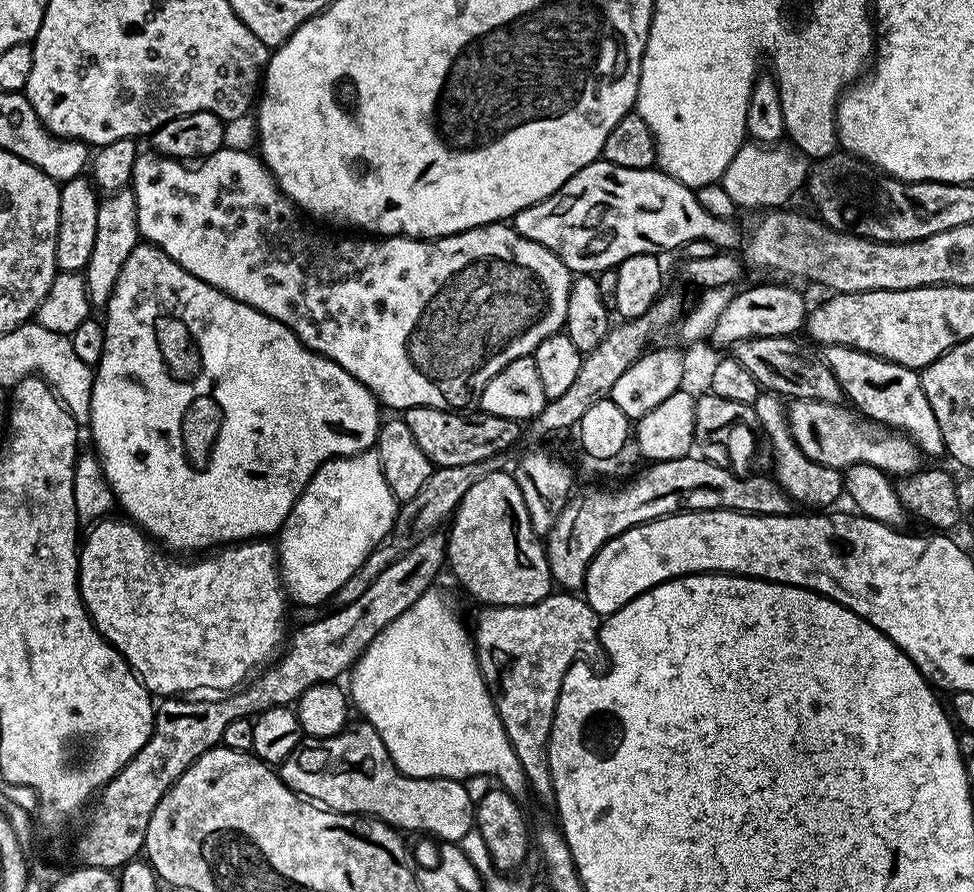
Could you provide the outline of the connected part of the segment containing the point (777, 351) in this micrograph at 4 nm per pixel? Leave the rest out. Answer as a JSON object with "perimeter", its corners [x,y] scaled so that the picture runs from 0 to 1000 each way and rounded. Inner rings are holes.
{"perimeter":[[[779,377],[766,379],[762,383],[751,387],[751,398],[778,427],[781,436],[802,446],[814,448],[839,448],[861,453],[868,447],[862,436],[860,424],[856,424],[856,415],[841,398],[838,399],[830,390],[820,386],[820,380],[811,377]]]}

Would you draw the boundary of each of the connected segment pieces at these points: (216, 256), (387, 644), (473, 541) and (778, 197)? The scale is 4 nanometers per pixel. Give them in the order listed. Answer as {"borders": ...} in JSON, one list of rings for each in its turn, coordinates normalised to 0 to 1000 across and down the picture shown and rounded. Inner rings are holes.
{"borders":[[[[231,164],[225,166],[218,175],[210,175],[208,179],[204,180],[200,186],[194,186],[192,183],[183,179],[174,179],[171,175],[165,175],[159,168],[145,169],[138,182],[138,191],[136,192],[136,205],[133,207],[137,217],[140,219],[140,230],[142,231],[142,253],[144,254],[144,263],[153,274],[158,274],[165,278],[168,284],[175,289],[179,289],[179,294],[183,294],[183,298],[187,298],[195,307],[199,307],[199,312],[203,312],[207,316],[211,316],[216,321],[220,321],[224,325],[228,325],[236,334],[240,334],[244,339],[248,339],[258,345],[264,345],[269,352],[273,352],[277,357],[287,359],[302,373],[309,383],[312,385],[318,392],[322,392],[328,399],[339,401],[347,410],[351,410],[351,415],[355,415],[368,428],[372,428],[372,433],[376,433],[381,437],[382,443],[386,445],[387,450],[395,459],[408,457],[414,460],[417,457],[424,457],[425,455],[441,455],[443,457],[462,457],[465,460],[476,460],[482,456],[480,453],[492,445],[493,439],[503,428],[503,424],[507,424],[507,419],[511,419],[517,414],[521,408],[528,406],[537,399],[546,399],[549,396],[552,387],[561,379],[572,376],[578,369],[579,358],[581,357],[581,339],[583,337],[583,321],[585,317],[585,306],[577,293],[572,289],[570,285],[561,276],[556,276],[552,271],[542,269],[536,262],[532,262],[530,257],[523,253],[521,250],[514,249],[511,251],[497,251],[494,256],[484,256],[477,260],[471,260],[465,265],[453,265],[447,269],[428,269],[421,265],[396,265],[390,268],[386,267],[370,267],[374,269],[364,269],[364,263],[353,262],[357,265],[332,265],[329,260],[323,260],[320,256],[312,256],[313,243],[310,241],[307,233],[300,228],[299,224],[293,220],[290,212],[285,209],[285,204],[279,197],[279,193],[272,185],[266,174],[255,170],[245,170],[242,166]]],[[[448,663],[433,666],[417,688],[405,693],[405,697],[380,720],[370,739],[361,746],[360,788],[364,797],[367,794],[374,802],[371,804],[376,811],[388,818],[388,827],[392,827],[405,859],[413,868],[473,877],[482,870],[510,870],[512,882],[520,885],[525,892],[535,893],[535,889],[543,885],[542,874],[505,789],[505,780],[489,740],[486,714],[482,705],[480,709],[476,705],[463,675]]],[[[515,528],[500,533],[488,540],[478,550],[463,580],[464,593],[458,596],[458,632],[468,645],[468,650],[497,679],[514,682],[515,679],[544,679],[556,675],[556,670],[567,667],[569,651],[563,633],[560,607],[544,590],[544,576],[540,572],[540,558],[532,549],[532,540],[525,528]]],[[[765,159],[754,173],[749,186],[745,186],[741,198],[743,215],[760,233],[801,235],[817,214],[830,205],[832,176],[812,159],[778,161]]]]}

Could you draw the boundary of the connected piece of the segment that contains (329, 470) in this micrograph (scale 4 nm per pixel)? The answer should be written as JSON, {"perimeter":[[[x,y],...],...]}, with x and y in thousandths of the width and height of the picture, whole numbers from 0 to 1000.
{"perimeter":[[[385,504],[370,507],[366,511],[347,511],[333,519],[306,558],[302,572],[298,572],[285,598],[285,631],[295,667],[306,677],[329,679],[332,673],[333,676],[340,674],[344,663],[376,630],[381,618],[402,599],[408,573],[409,563],[396,543]]]}

